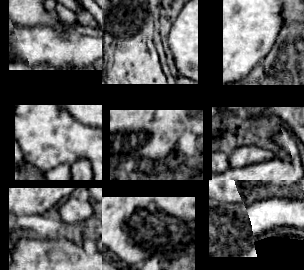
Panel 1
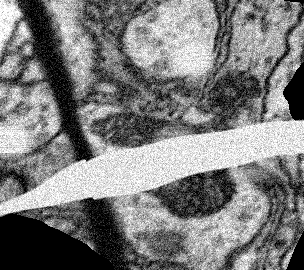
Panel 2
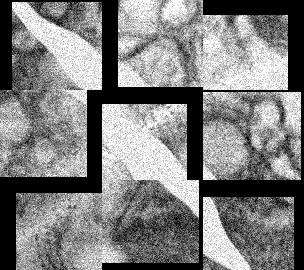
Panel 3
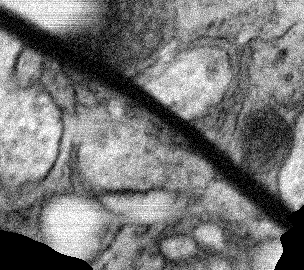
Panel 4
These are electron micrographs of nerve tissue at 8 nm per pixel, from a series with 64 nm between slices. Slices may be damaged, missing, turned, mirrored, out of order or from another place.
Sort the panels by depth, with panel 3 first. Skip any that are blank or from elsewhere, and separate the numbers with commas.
3, 4, 1, 2

